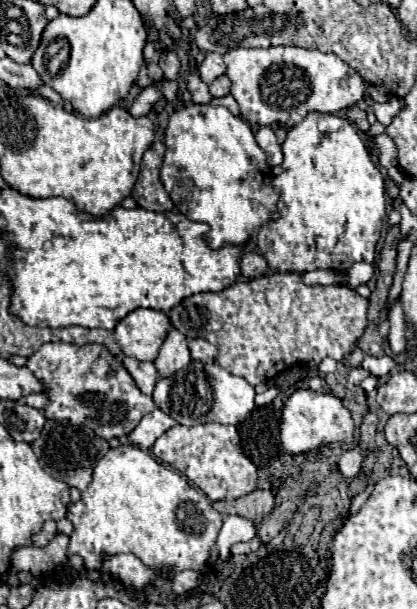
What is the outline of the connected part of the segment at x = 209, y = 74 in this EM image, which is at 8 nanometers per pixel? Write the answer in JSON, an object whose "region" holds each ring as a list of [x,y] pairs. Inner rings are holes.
{"region":[[[208,52],[204,62],[198,64],[198,76],[210,86],[218,76],[222,76],[226,72],[226,66],[224,66],[224,60],[220,54],[214,54],[214,52]]]}

